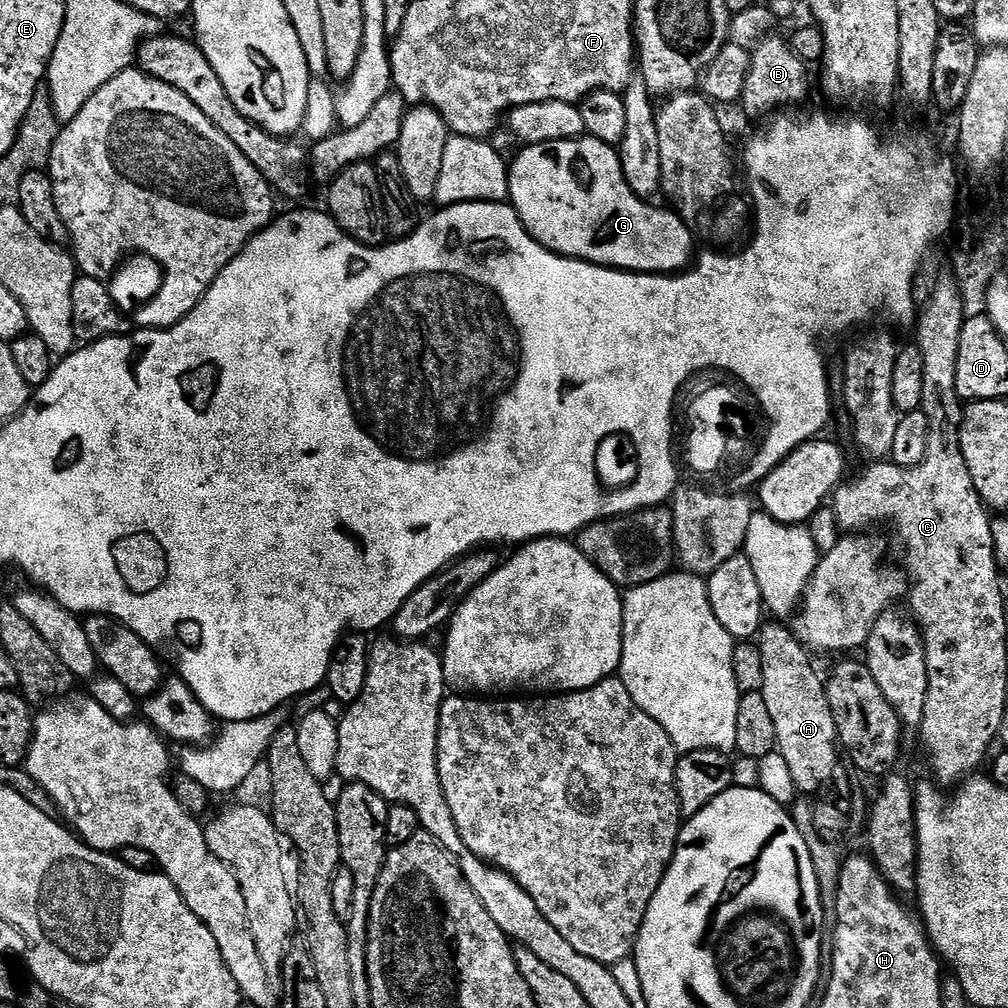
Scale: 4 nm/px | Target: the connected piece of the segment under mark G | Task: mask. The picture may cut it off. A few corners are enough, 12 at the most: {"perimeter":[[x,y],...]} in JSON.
{"perimeter":[[587,134],[530,144],[508,200],[546,250],[625,272],[693,263],[693,229]]}

